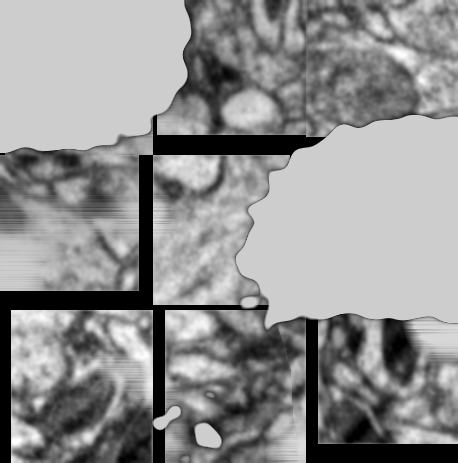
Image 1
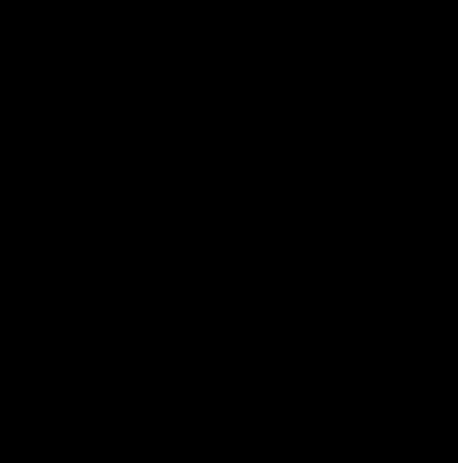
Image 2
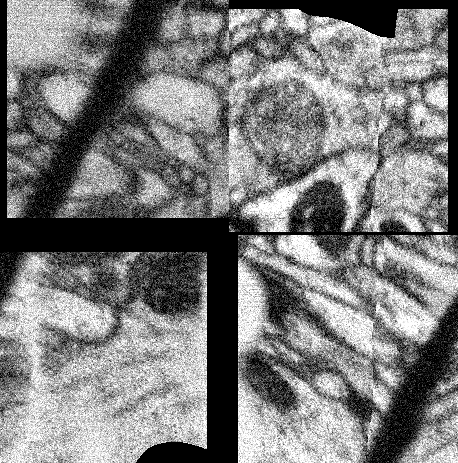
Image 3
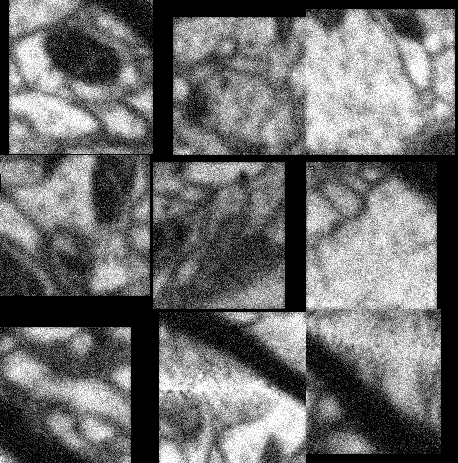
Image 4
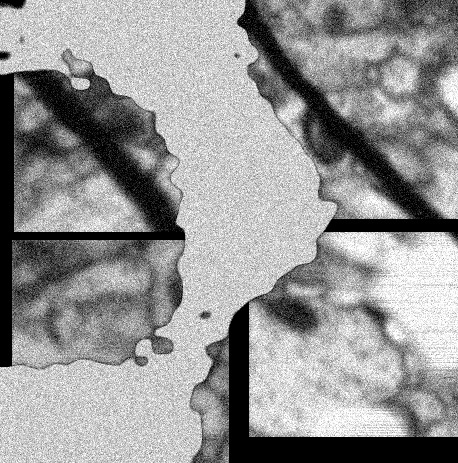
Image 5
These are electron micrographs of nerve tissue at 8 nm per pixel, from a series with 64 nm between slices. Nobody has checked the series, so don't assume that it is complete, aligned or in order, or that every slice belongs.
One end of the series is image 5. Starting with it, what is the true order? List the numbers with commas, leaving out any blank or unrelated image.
5, 3, 1, 4

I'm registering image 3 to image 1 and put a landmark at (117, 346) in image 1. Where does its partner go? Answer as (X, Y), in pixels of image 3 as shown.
(182, 162)

